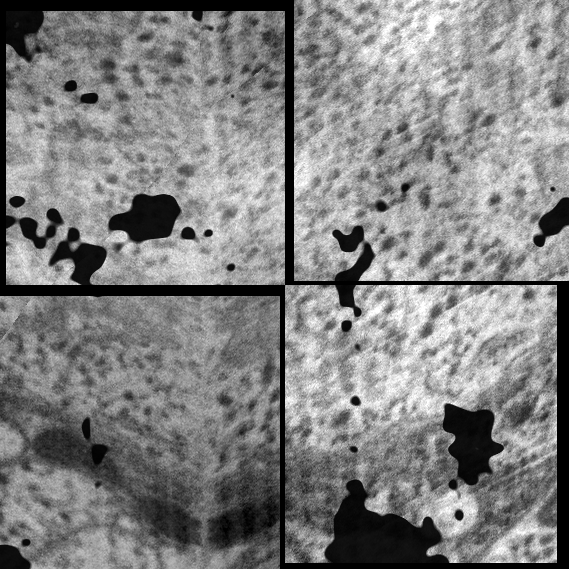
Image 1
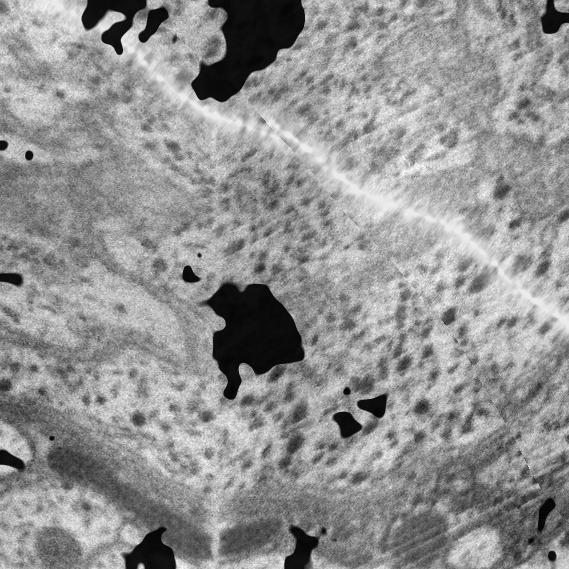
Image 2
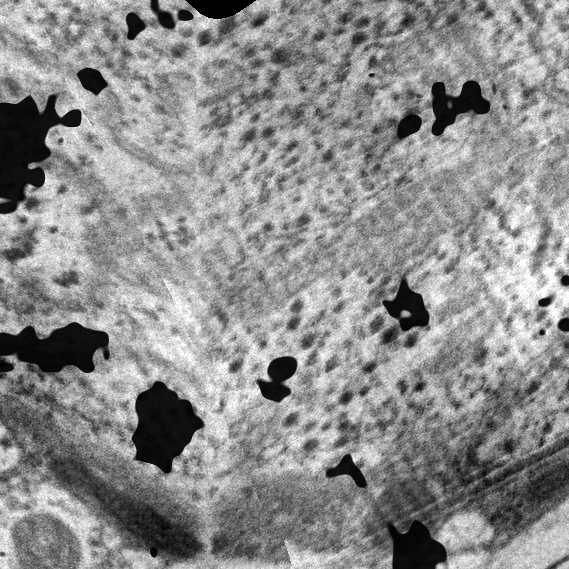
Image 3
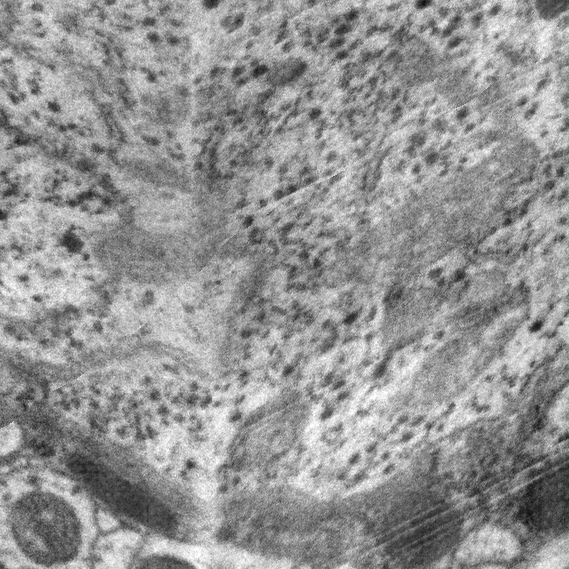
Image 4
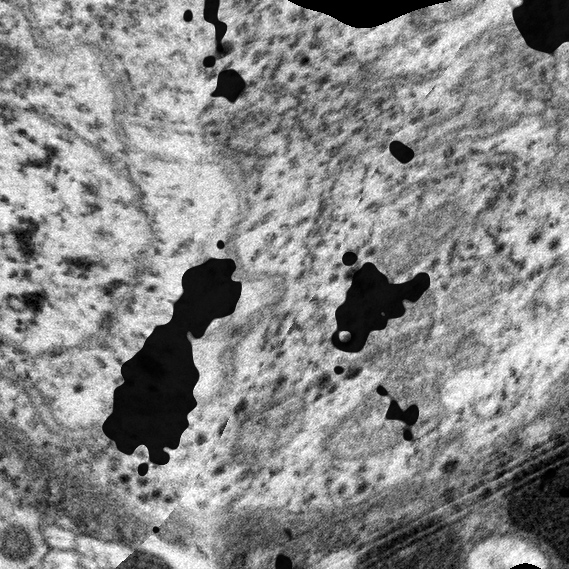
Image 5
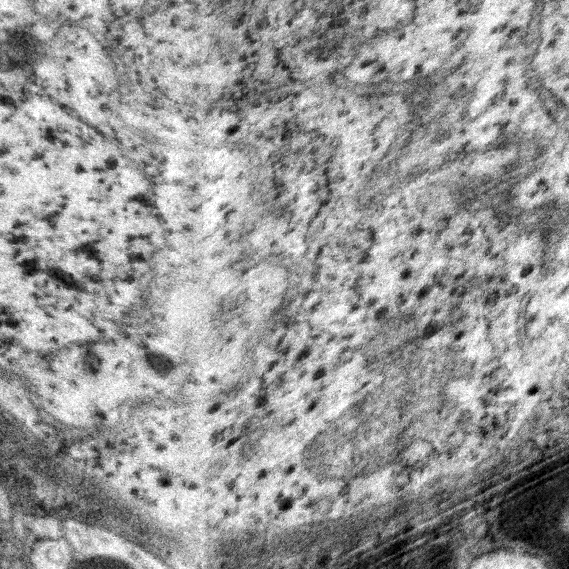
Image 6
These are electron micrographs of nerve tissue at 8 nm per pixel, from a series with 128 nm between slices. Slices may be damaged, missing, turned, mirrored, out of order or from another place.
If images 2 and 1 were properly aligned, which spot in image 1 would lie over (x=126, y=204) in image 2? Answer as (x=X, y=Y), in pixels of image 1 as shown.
(x=110, y=210)

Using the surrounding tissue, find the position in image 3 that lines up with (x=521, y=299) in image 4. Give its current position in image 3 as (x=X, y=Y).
(x=505, y=294)

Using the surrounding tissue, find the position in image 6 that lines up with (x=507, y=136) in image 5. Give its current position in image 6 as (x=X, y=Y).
(x=499, y=146)

